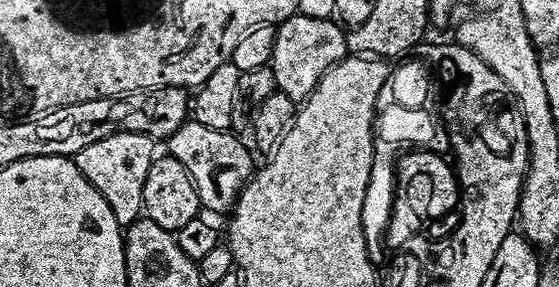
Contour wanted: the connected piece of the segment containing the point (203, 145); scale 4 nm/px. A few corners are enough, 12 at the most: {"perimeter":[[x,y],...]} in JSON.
{"perimeter":[[183,122],[166,153],[204,211],[226,215],[253,173],[231,130]]}

